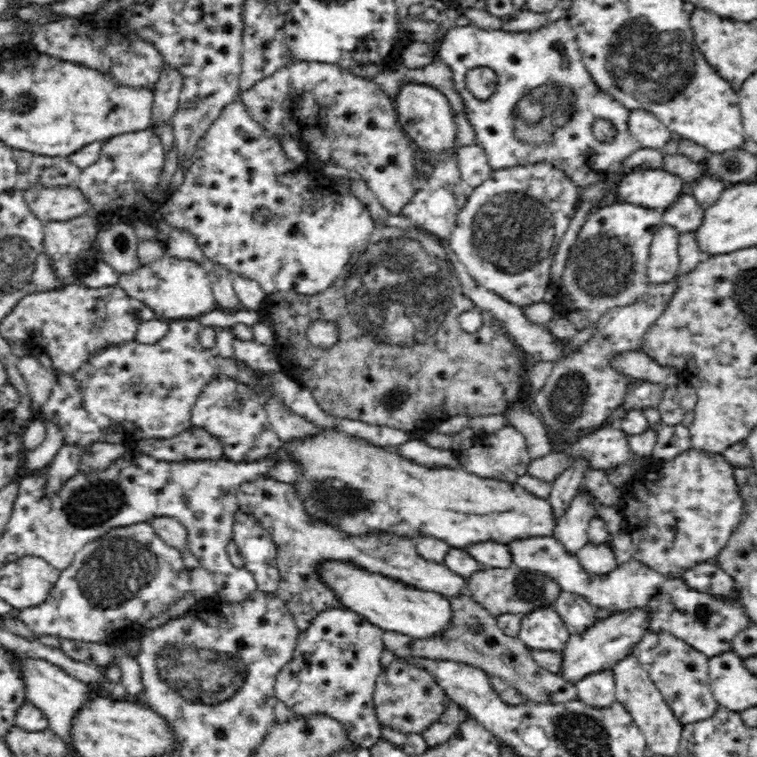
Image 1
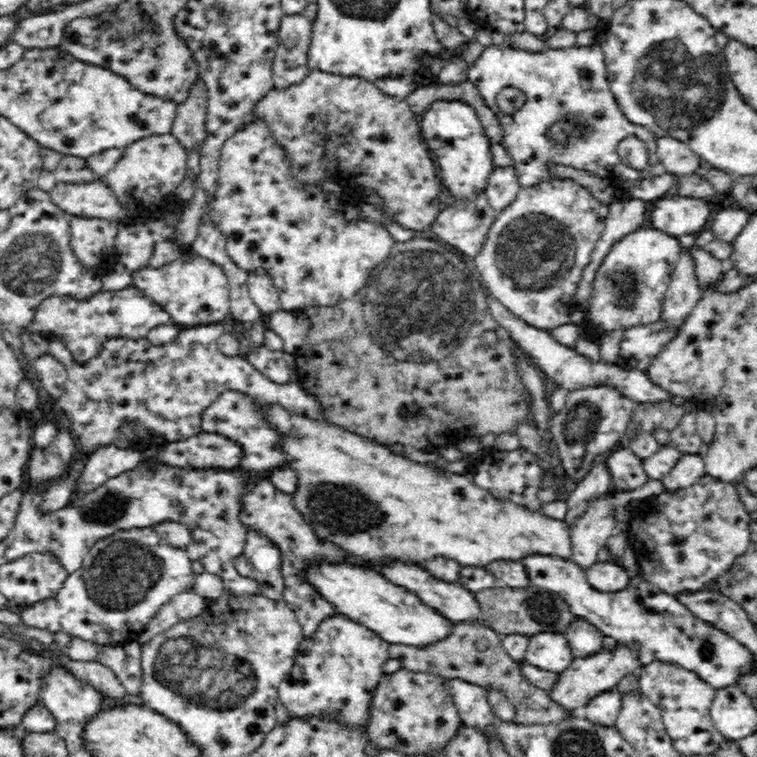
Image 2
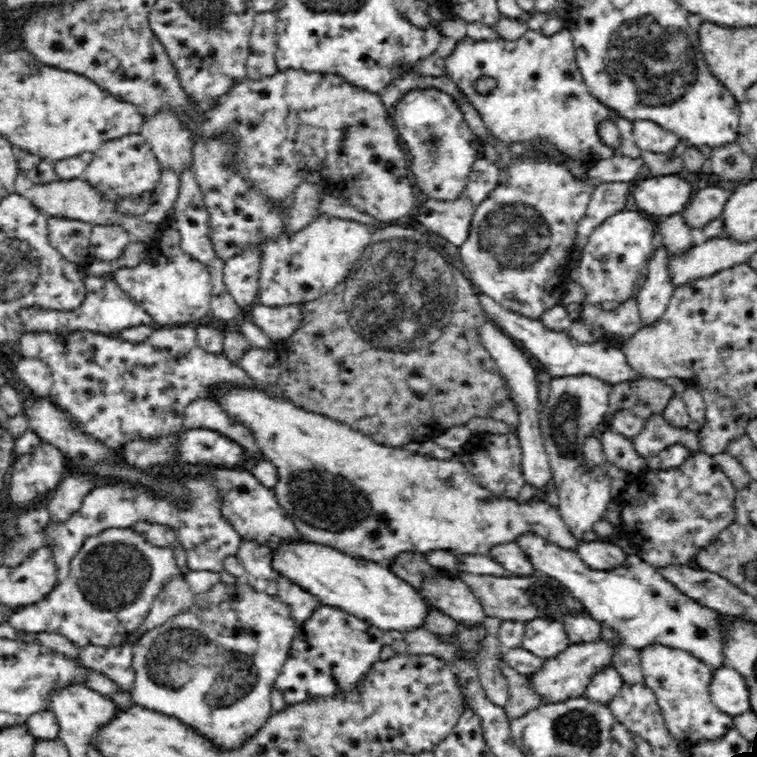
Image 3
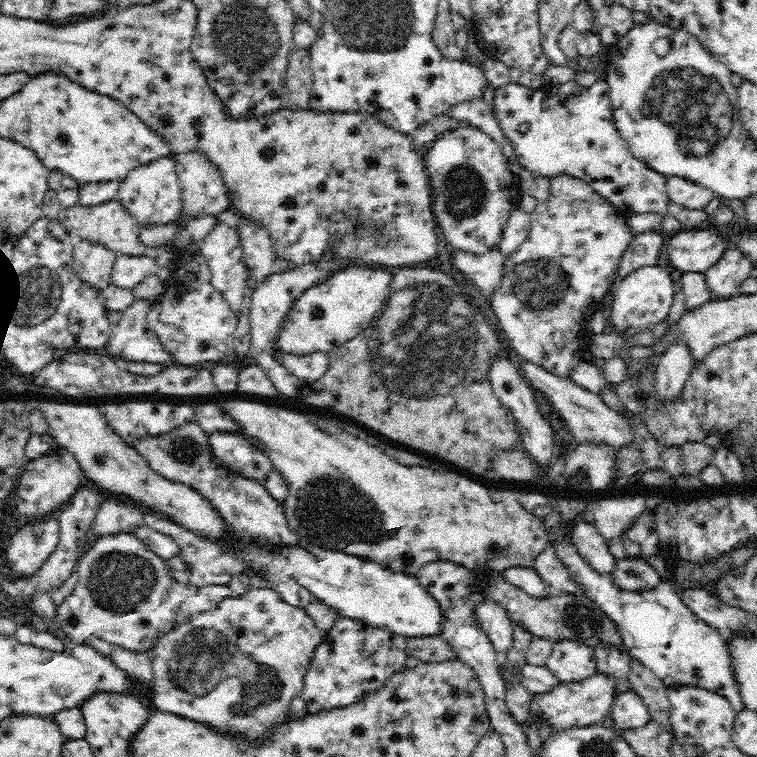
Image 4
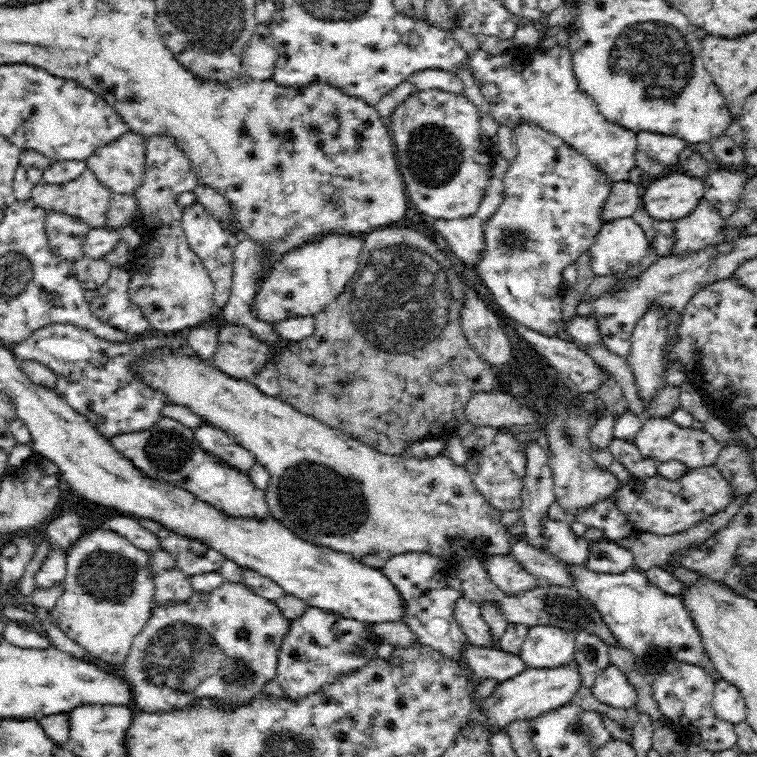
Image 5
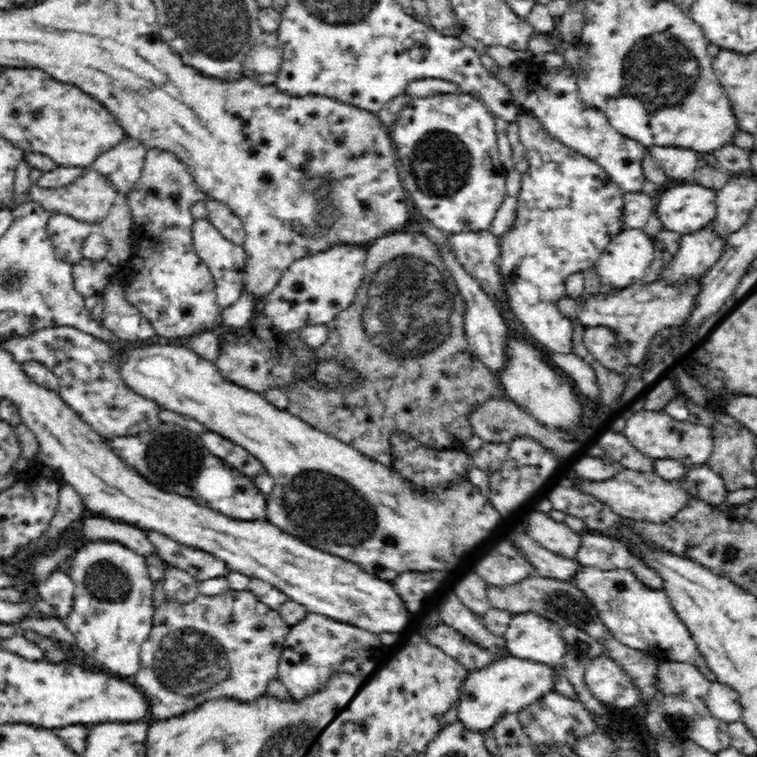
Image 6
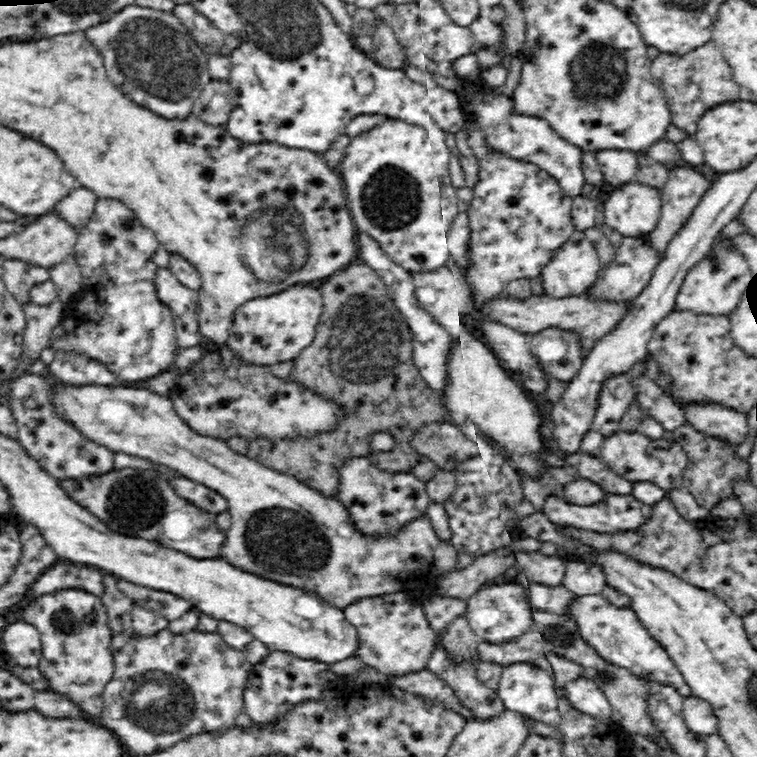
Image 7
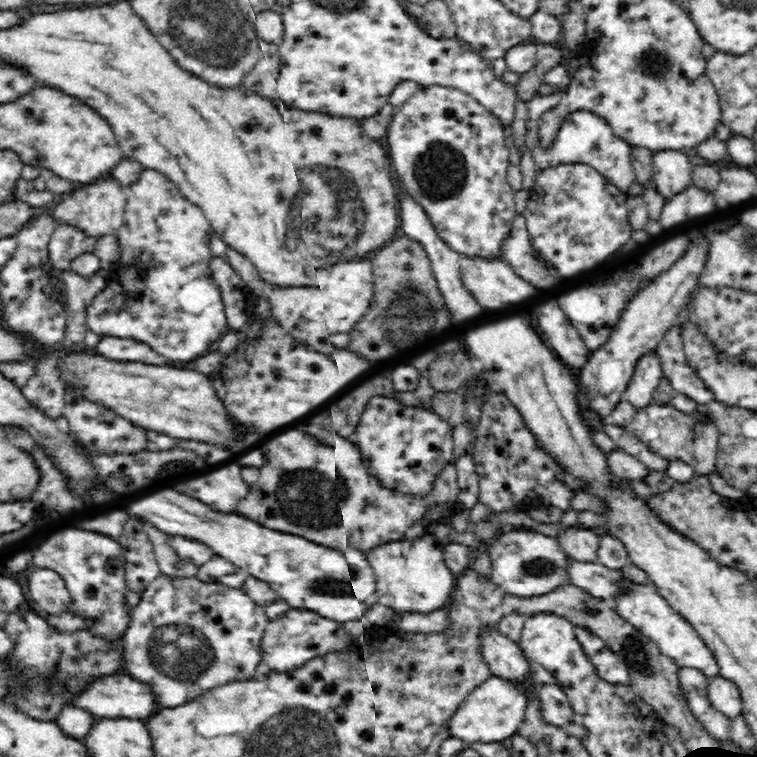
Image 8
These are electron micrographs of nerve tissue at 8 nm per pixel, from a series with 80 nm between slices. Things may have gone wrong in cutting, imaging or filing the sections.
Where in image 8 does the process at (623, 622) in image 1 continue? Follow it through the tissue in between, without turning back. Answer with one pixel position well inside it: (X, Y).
(494, 712)

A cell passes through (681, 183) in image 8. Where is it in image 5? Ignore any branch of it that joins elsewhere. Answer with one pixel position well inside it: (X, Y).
(666, 148)

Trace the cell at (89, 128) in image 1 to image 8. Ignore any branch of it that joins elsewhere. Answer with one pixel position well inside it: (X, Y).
(47, 129)

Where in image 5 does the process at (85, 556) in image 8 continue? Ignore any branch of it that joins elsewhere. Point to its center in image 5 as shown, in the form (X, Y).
(108, 596)

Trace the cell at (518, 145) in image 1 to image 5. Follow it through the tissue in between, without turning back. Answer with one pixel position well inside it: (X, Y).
(536, 85)

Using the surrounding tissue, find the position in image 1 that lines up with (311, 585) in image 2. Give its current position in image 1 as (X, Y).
(303, 577)

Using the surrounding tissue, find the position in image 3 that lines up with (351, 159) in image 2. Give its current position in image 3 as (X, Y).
(326, 149)

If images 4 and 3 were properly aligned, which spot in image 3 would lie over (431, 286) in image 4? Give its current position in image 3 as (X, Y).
(406, 244)

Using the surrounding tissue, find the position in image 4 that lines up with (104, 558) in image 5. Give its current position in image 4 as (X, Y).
(115, 563)

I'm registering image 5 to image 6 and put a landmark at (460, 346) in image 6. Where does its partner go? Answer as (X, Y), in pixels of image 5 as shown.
(451, 338)

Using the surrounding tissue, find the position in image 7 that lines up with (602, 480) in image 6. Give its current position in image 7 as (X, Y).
(579, 501)

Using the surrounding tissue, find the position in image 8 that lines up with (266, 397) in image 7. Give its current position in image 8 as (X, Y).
(312, 381)

